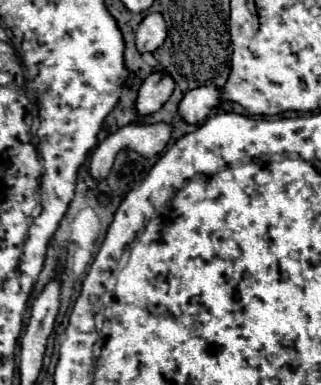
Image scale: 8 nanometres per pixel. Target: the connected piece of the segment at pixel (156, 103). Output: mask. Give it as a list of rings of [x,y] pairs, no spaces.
[[[156,71],[156,73],[148,75],[138,91],[138,101],[136,101],[138,113],[150,115],[150,113],[158,111],[170,99],[174,87],[176,87],[174,79],[164,71]]]

